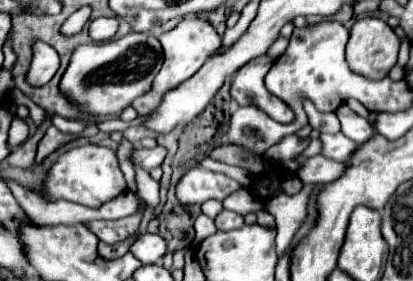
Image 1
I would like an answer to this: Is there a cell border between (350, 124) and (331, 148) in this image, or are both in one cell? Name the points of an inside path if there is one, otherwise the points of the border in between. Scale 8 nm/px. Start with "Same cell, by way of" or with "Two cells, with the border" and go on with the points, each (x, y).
Two cells, with the border (340, 132), (343, 132), (349, 139), (352, 139), (353, 141), (356, 141), (360, 144)

